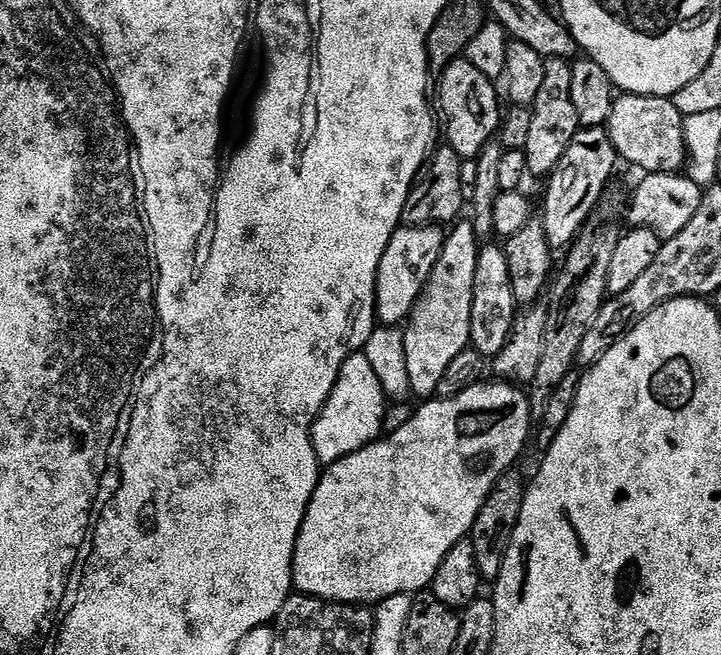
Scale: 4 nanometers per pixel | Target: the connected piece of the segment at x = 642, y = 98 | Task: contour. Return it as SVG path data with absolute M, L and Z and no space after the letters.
M621 93L611 108L608 136L617 155L642 169L643 173L680 172L687 163L684 136L685 117L671 97Z

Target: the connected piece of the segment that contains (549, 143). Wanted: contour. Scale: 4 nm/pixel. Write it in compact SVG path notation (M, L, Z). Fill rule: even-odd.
M545 59L546 78L542 78L542 87L538 89L538 98L530 106L532 121L530 122L530 138L526 138L523 148L526 166L531 175L547 178L552 175L558 162L562 162L562 154L570 146L570 142L582 125L578 118L578 110L574 110L574 98L570 96L570 74L572 64L568 60Z

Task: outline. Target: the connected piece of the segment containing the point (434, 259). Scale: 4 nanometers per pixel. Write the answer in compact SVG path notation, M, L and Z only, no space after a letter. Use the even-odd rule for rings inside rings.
M435 224L401 226L392 235L386 254L382 254L382 262L378 262L376 318L381 325L400 326L407 321L434 266L438 266L445 235L445 229Z

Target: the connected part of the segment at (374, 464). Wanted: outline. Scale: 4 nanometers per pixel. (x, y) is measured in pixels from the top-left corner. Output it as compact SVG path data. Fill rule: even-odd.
M499 378L493 381L493 384L487 384L487 382L471 384L457 396L425 399L421 403L424 405L401 428L394 429L392 433L389 431L383 438L338 462L327 465L321 471L320 481L314 490L312 501L300 527L292 559L292 582L303 595L315 596L317 600L333 600L335 604L375 606L391 596L419 594L431 585L433 578L438 574L438 566L442 566L442 558L446 558L446 554L454 550L456 543L471 533L474 522L478 518L478 510L482 510L486 498L492 492L492 487L500 481L503 472L509 471L515 465L512 463L523 454L524 443L528 440L528 431L531 428L533 431L534 428L529 393L515 383L505 382Z

